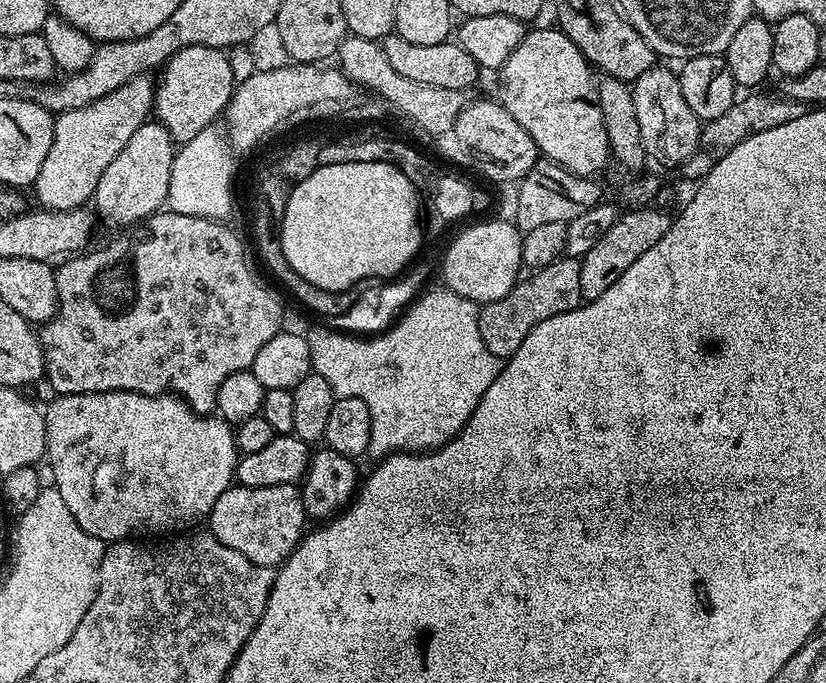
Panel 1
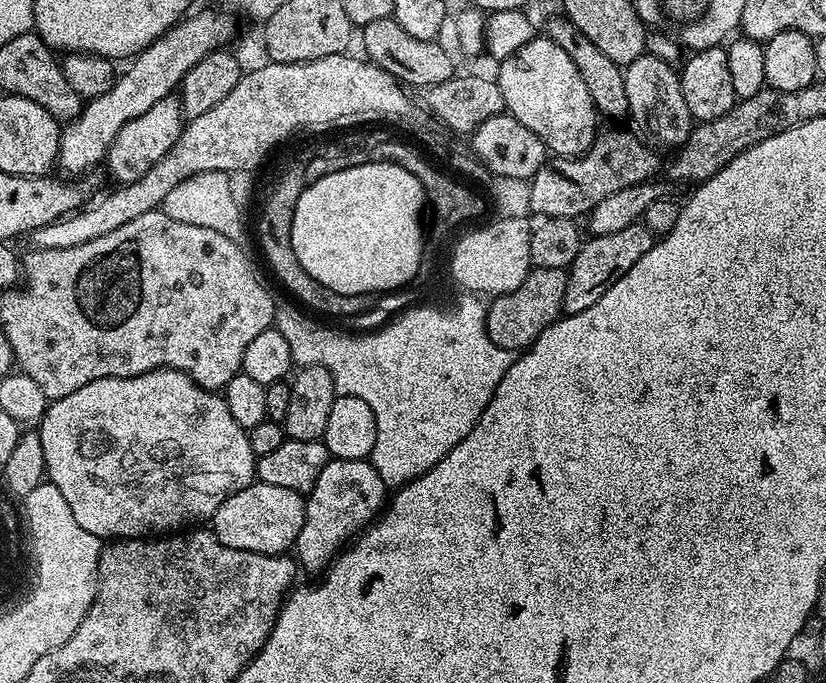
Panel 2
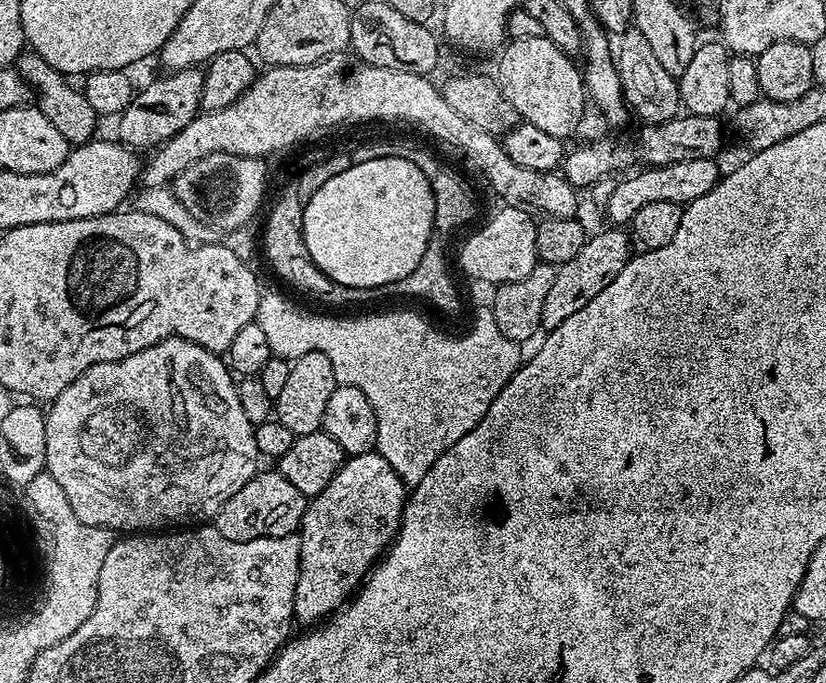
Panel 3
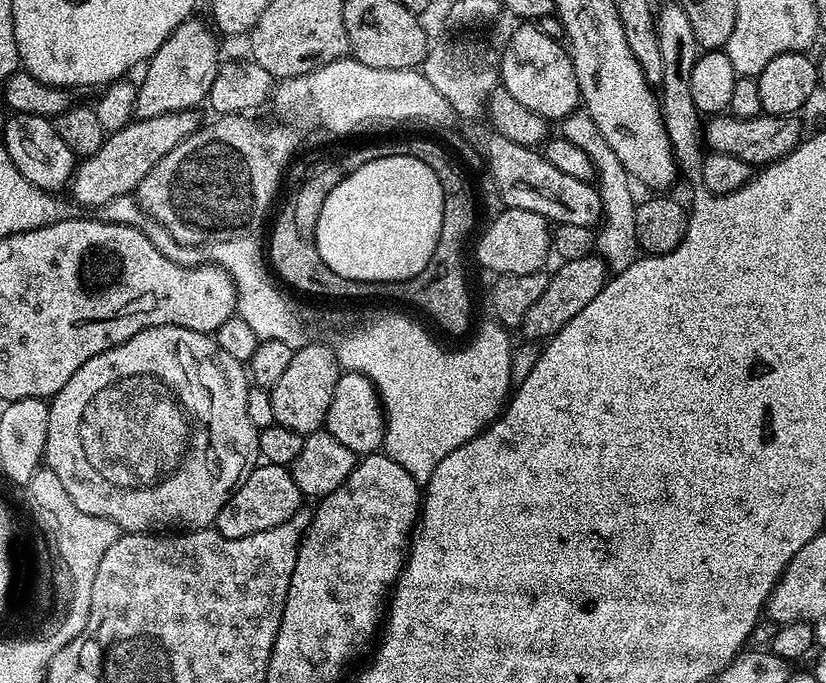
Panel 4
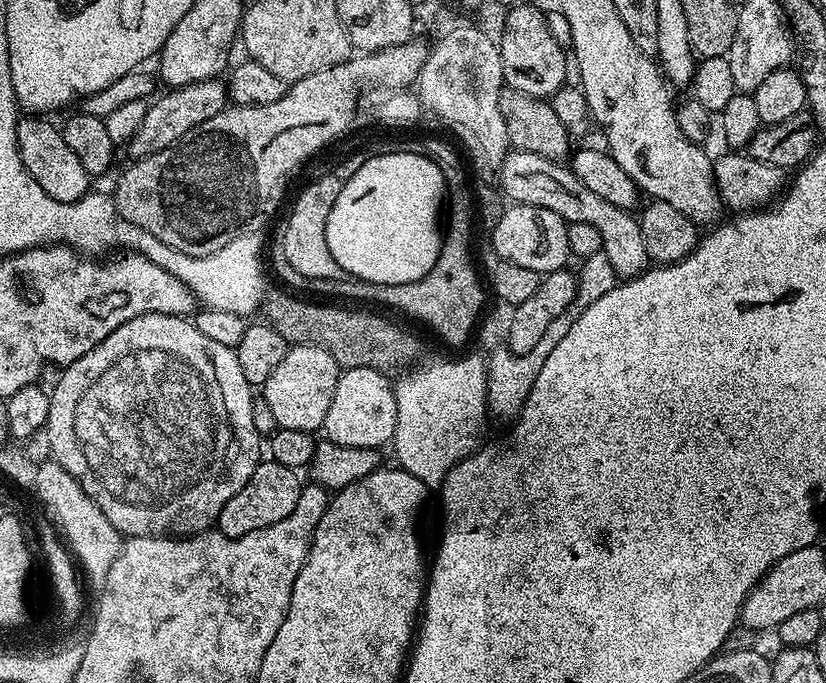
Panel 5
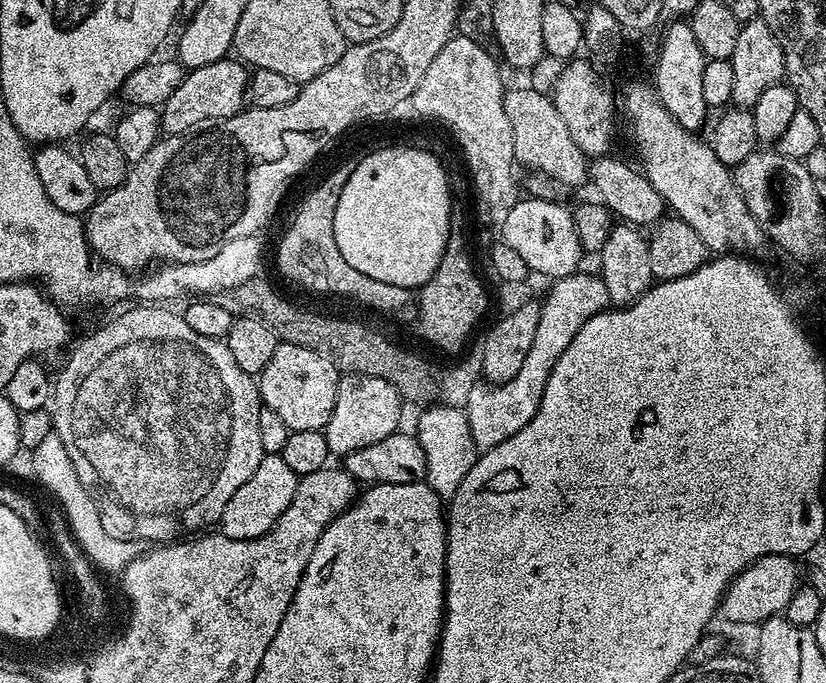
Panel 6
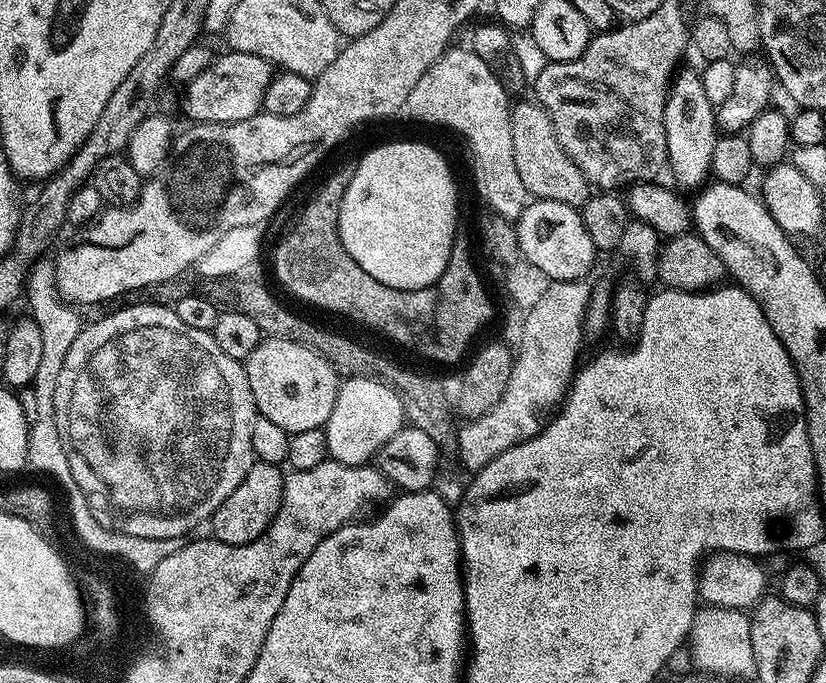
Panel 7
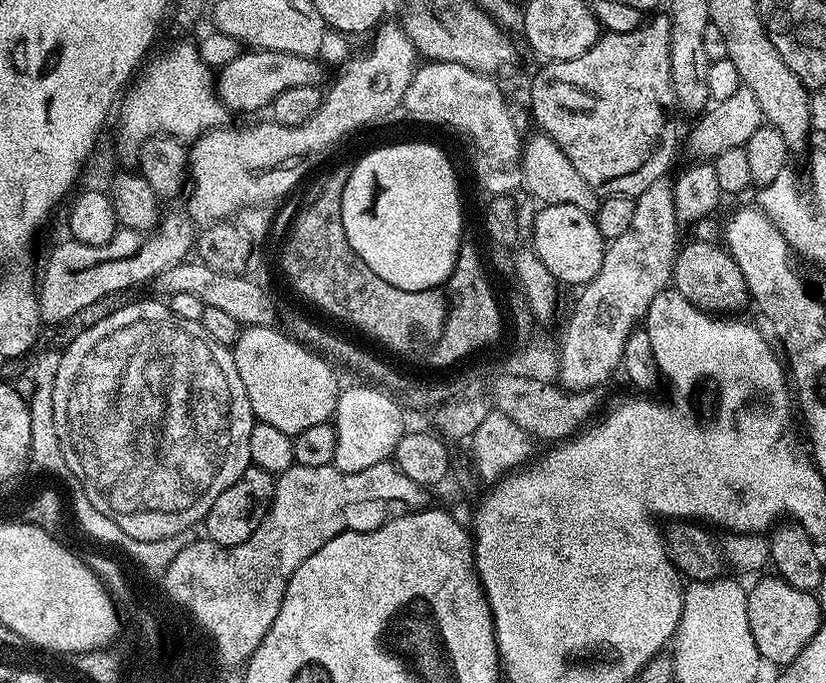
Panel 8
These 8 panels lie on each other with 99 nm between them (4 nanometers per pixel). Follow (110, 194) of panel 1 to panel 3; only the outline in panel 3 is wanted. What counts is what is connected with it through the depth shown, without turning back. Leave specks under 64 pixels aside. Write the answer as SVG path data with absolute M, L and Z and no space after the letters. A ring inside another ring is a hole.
M199 67L183 68L177 72L160 74L153 84L133 95L132 101L126 105L115 121L119 143L127 144L133 150L140 148L155 149L164 144L174 134L178 134L201 111L200 99L204 85L204 73Z

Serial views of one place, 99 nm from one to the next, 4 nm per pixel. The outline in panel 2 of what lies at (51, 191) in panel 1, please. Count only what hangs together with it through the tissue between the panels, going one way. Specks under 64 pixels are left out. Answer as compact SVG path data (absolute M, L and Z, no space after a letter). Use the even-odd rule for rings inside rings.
M227 10L215 11L200 12L197 16L189 15L181 19L176 27L163 32L149 48L142 49L125 72L123 69L117 75L114 86L106 90L106 94L87 101L81 107L80 114L63 125L58 157L61 169L64 167L68 172L84 172L87 168L94 167L99 160L101 163L107 157L108 148L114 142L118 130L122 130L126 122L138 118L138 114L146 114L146 110L150 110L154 102L173 95L188 71L198 66L198 62L202 62L206 54L221 51L228 43L233 43L237 35L237 17Z

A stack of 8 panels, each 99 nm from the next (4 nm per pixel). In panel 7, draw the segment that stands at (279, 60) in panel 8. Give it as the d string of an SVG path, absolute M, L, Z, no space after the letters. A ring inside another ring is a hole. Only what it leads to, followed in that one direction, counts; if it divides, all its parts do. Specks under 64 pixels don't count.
M231 50L225 56L217 55L198 78L186 86L184 108L189 121L198 124L233 124L257 115L264 107L266 86L270 86L274 65L258 54L242 54Z

